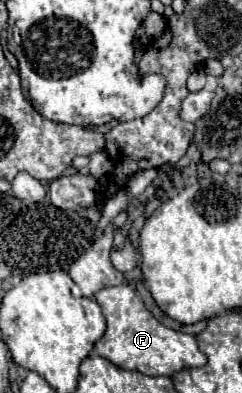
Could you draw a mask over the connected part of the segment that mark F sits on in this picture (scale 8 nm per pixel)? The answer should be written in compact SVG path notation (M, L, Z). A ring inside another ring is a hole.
M130 284L104 288L96 292L94 298L106 318L106 332L94 344L94 350L114 366L122 370L136 370L148 376L172 376L184 368L198 368L206 364L206 356L200 352L196 338L160 324L144 308L144 302Z

